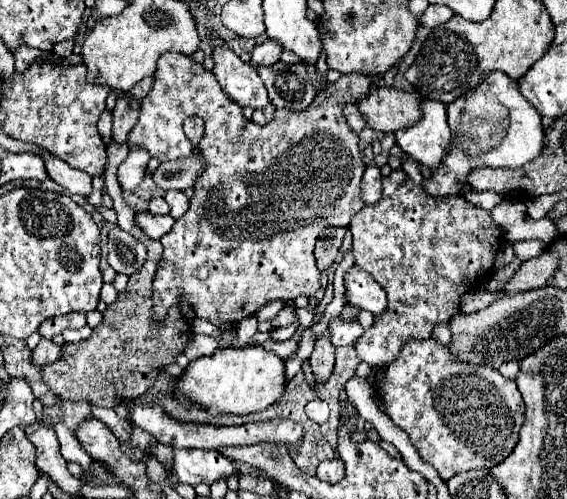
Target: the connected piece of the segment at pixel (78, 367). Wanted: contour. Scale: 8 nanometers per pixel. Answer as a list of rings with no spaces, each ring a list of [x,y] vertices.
[[[159,241],[153,243],[155,247],[147,247],[149,255],[143,267],[129,277],[127,289],[119,293],[119,299],[113,305],[109,305],[101,325],[93,329],[91,337],[81,343],[63,345],[63,357],[41,367],[43,381],[61,401],[85,399],[93,405],[115,407],[115,401],[119,399],[137,399],[155,383],[165,365],[175,363],[175,357],[183,353],[189,343],[191,329],[181,313],[177,315],[177,325],[163,325],[161,329],[153,327],[151,281],[163,251]]]

